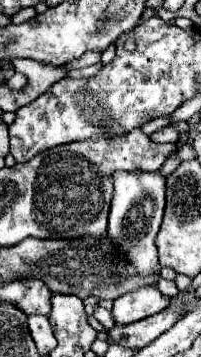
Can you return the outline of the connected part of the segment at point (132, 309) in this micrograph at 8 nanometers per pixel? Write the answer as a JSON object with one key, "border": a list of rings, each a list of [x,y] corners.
{"border":[[[149,285],[115,299],[111,313],[113,313],[115,325],[129,325],[163,311],[167,305],[169,305],[169,299],[165,299],[155,285]]]}

